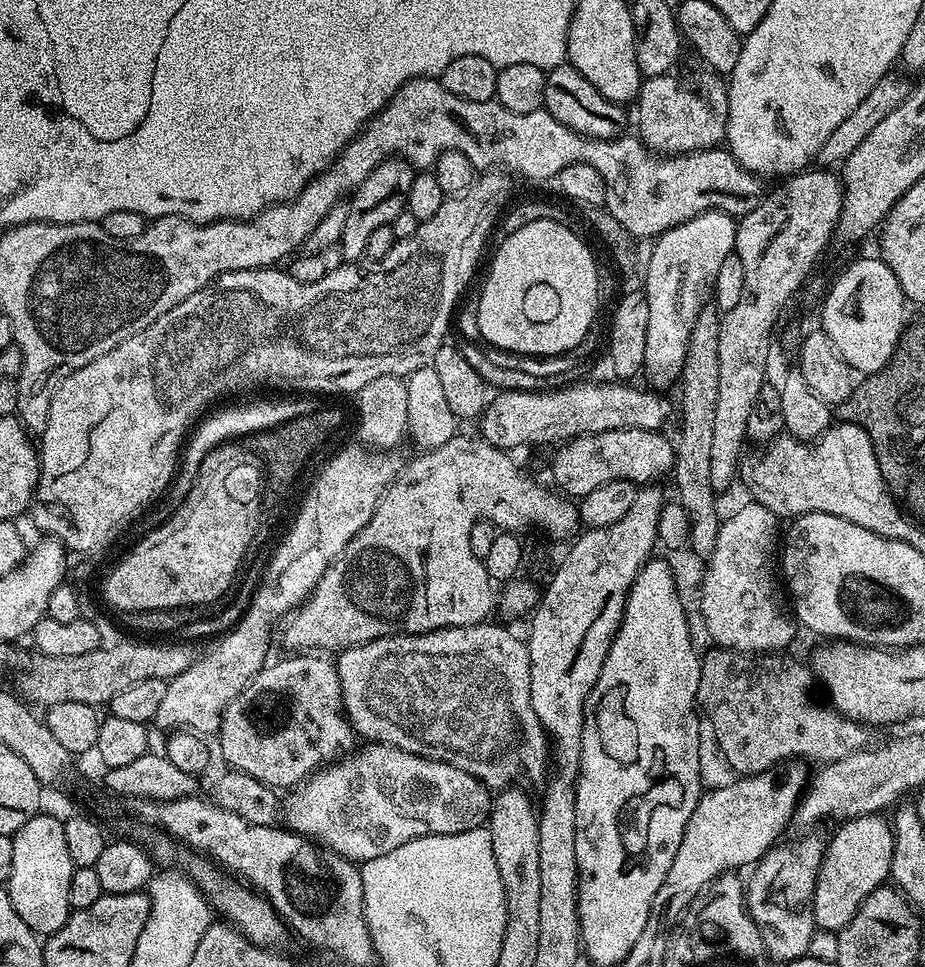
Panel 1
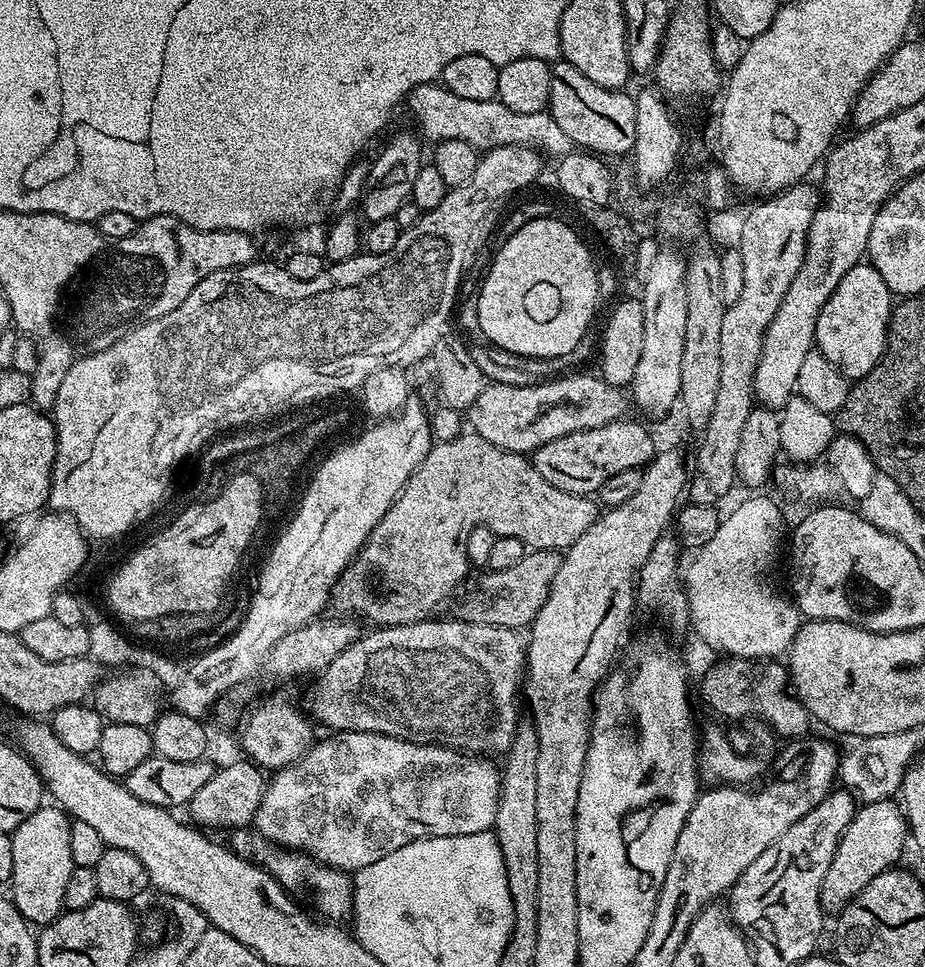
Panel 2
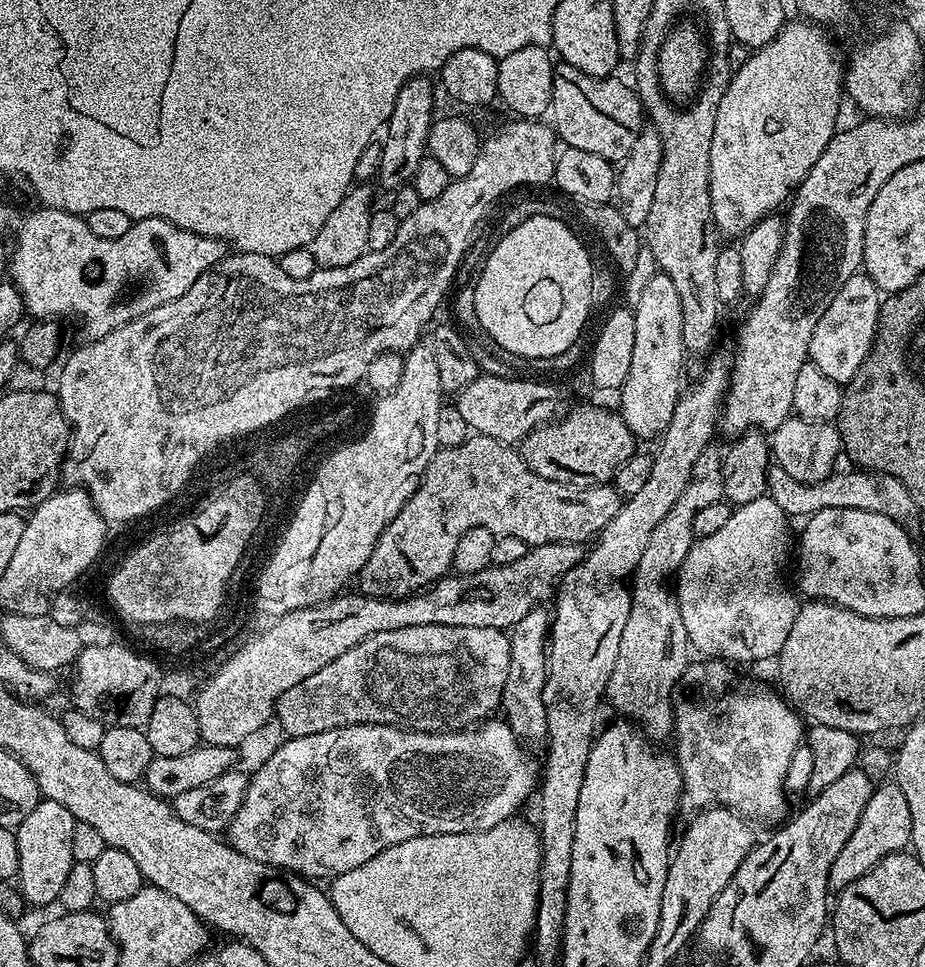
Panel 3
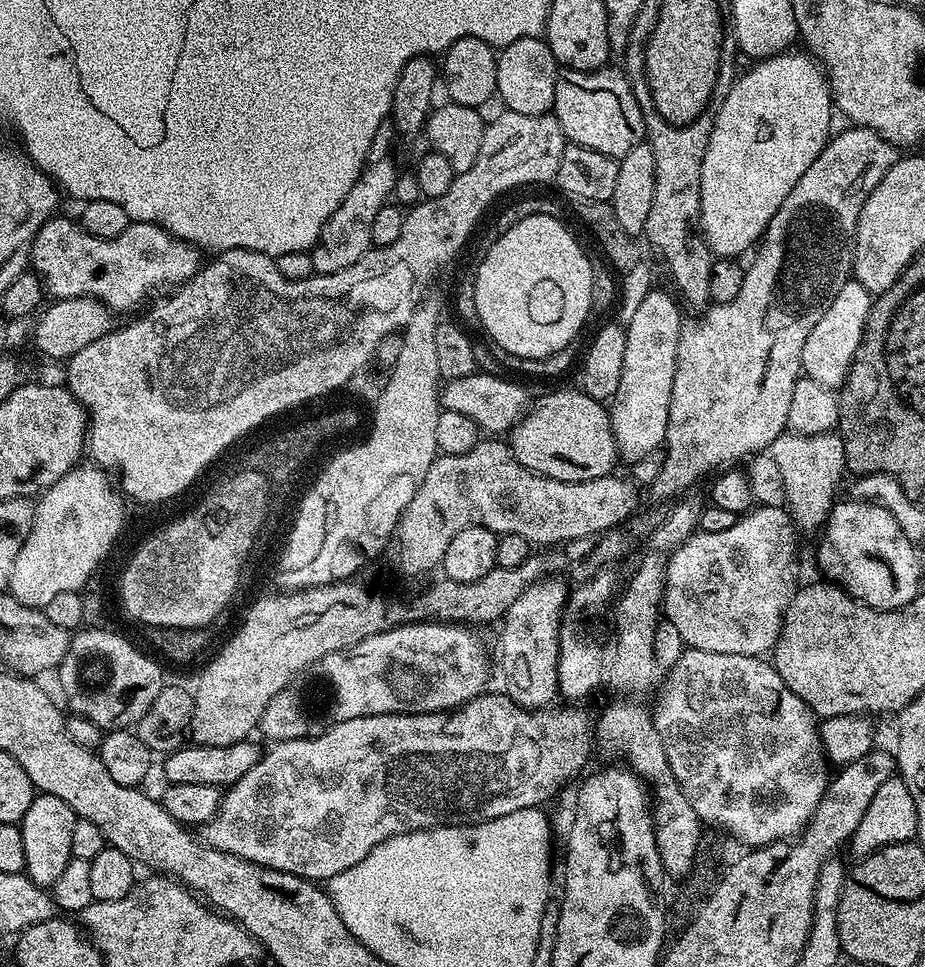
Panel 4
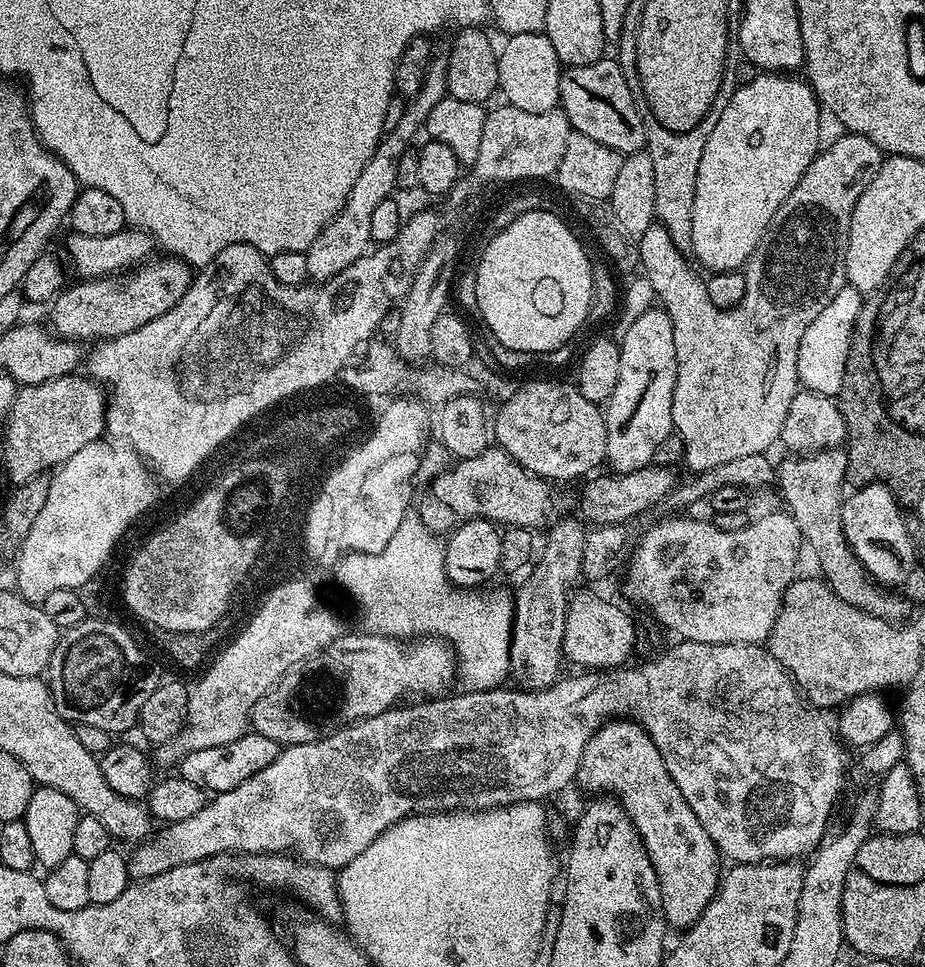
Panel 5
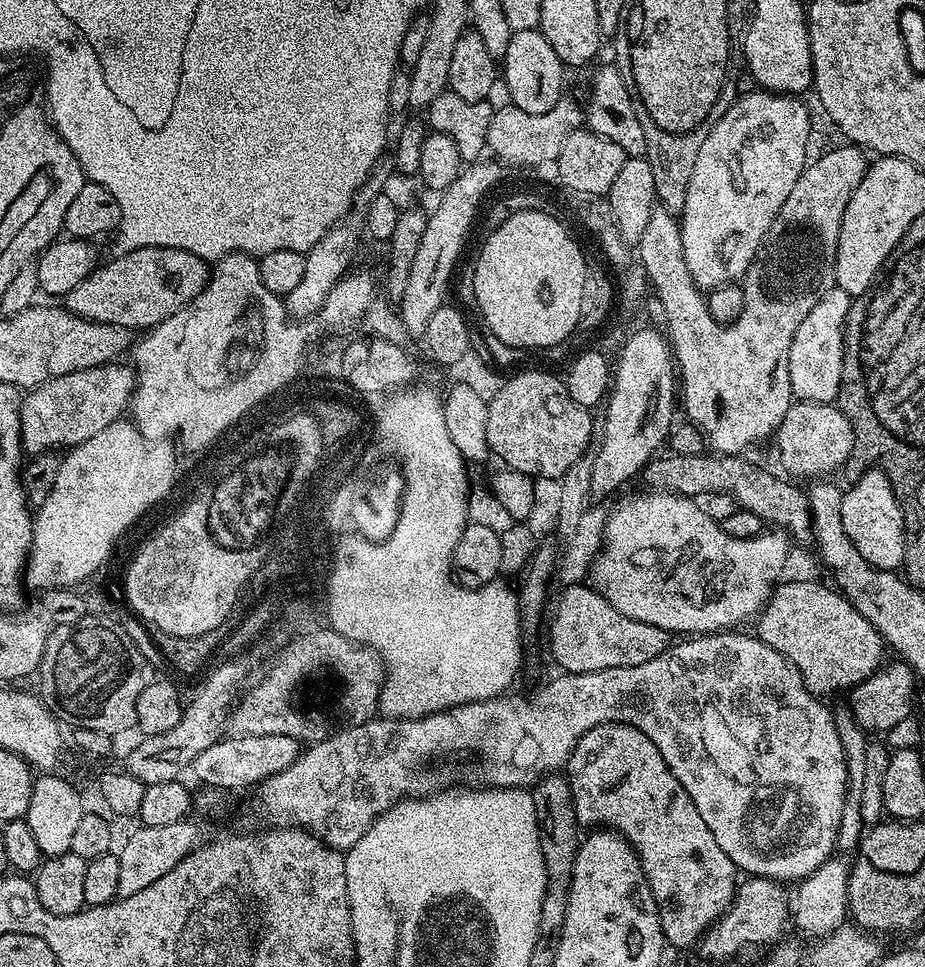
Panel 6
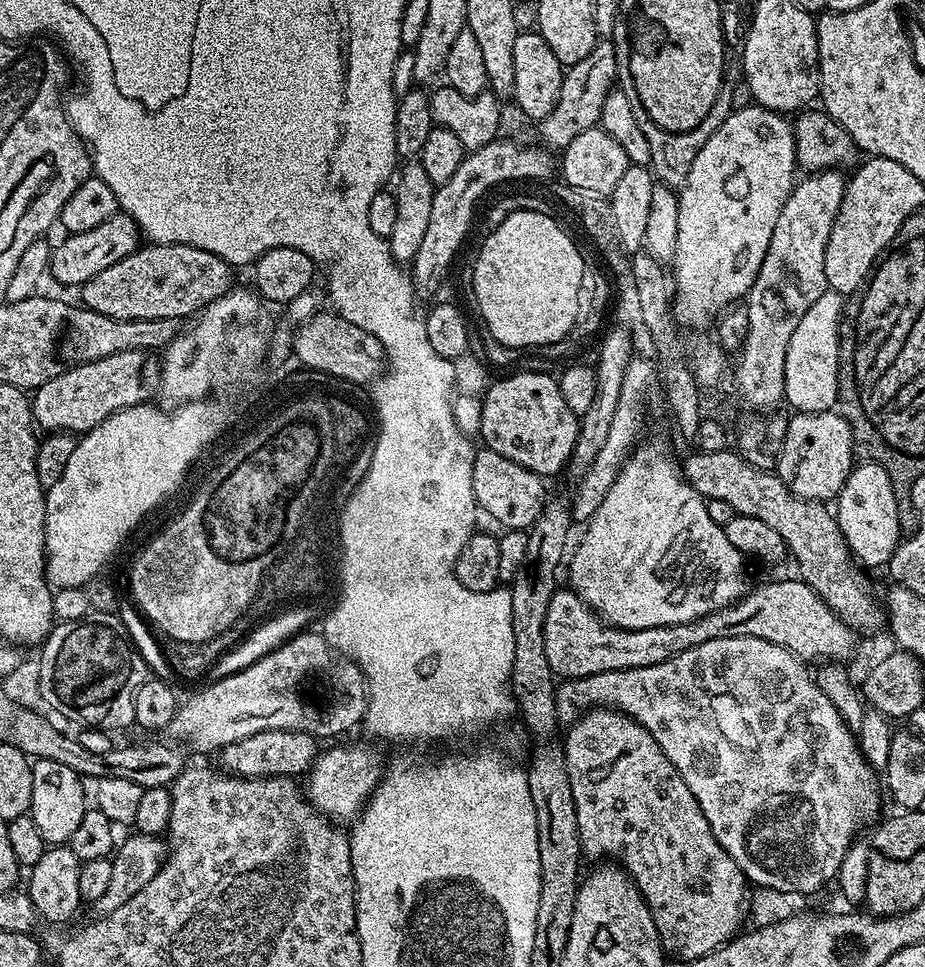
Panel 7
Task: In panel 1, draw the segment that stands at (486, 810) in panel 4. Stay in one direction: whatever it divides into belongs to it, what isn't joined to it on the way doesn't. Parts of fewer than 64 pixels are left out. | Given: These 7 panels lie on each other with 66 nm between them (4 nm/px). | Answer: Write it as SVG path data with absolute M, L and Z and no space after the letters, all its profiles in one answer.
M368 742L363 746L365 748L357 747L339 762L324 765L283 797L282 820L291 831L307 836L317 845L350 861L363 862L382 858L382 854L390 854L390 850L398 850L398 846L406 846L406 842L423 836L462 834L487 821L493 797L484 783L466 774L466 770L458 770L458 766L450 766L441 760L404 752L389 744Z

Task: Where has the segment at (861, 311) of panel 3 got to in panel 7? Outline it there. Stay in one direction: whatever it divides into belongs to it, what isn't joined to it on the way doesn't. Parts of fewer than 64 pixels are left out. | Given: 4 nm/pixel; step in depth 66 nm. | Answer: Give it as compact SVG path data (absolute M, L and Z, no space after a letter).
M827 291L802 314L802 322L790 334L790 346L786 346L786 376L784 378L784 400L796 412L831 412L837 407L838 378L840 377L840 321L844 315L845 297Z

